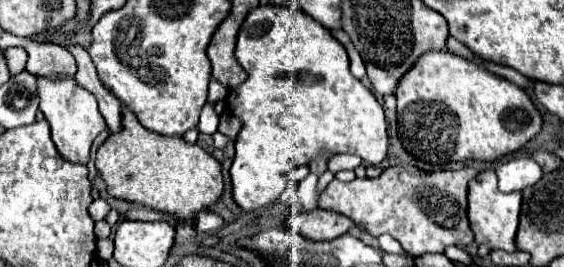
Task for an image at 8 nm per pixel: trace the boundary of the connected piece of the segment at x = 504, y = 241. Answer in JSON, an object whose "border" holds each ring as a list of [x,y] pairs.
{"border":[[[492,169],[482,171],[470,181],[468,187],[468,219],[474,233],[474,241],[478,245],[486,243],[490,249],[502,251],[516,251],[516,229],[518,229],[518,215],[520,215],[522,193],[502,193],[496,185],[496,173]]]}

